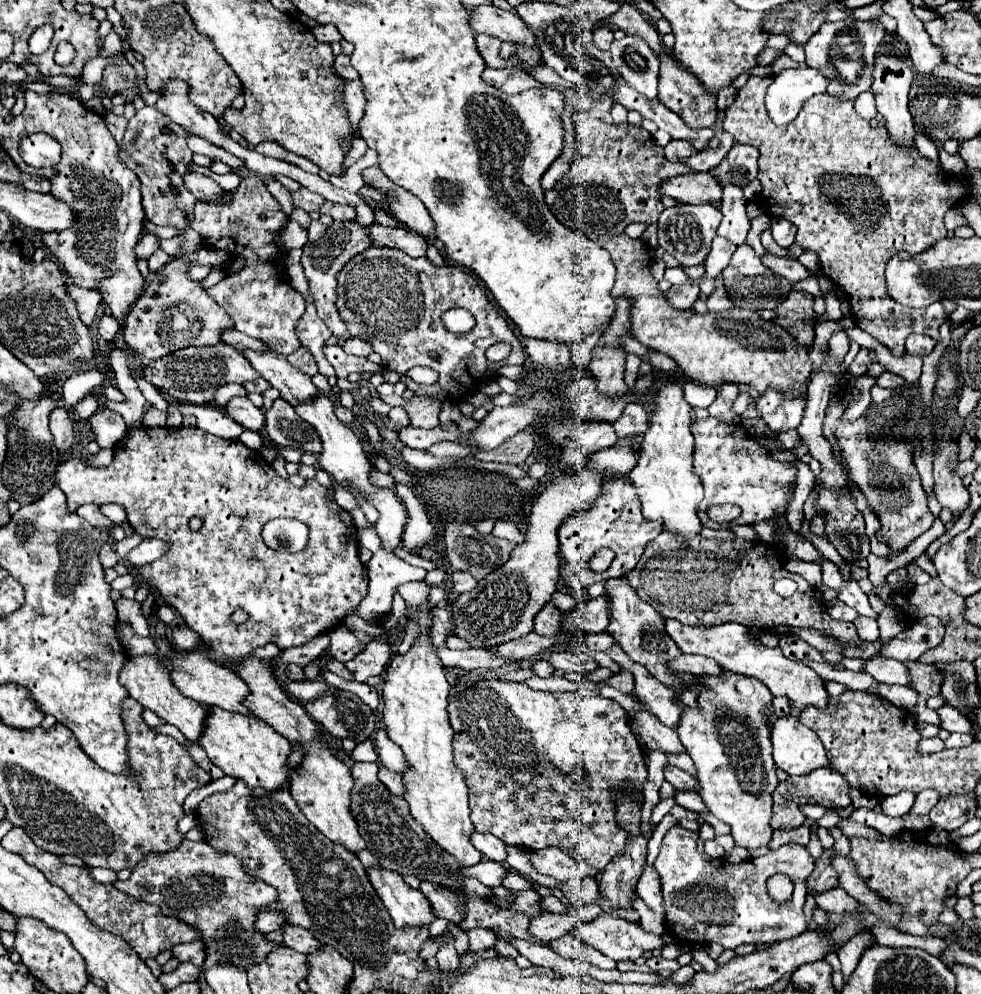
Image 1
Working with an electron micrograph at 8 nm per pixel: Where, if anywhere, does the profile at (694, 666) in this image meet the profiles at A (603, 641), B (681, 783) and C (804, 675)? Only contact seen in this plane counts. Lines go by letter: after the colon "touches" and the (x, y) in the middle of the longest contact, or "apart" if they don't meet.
A: apart
B: apart
C: touches (708, 657)

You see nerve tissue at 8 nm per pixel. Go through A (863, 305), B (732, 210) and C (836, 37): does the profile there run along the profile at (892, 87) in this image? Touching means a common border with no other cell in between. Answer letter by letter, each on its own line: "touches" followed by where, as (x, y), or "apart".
A: touches (894, 144)
B: apart
C: touches (874, 64)

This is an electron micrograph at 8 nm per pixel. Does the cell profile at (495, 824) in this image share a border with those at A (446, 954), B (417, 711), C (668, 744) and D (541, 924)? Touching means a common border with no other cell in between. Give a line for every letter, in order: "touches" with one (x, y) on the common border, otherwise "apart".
A: apart
B: touches (454, 762)
C: touches (634, 732)
D: apart

